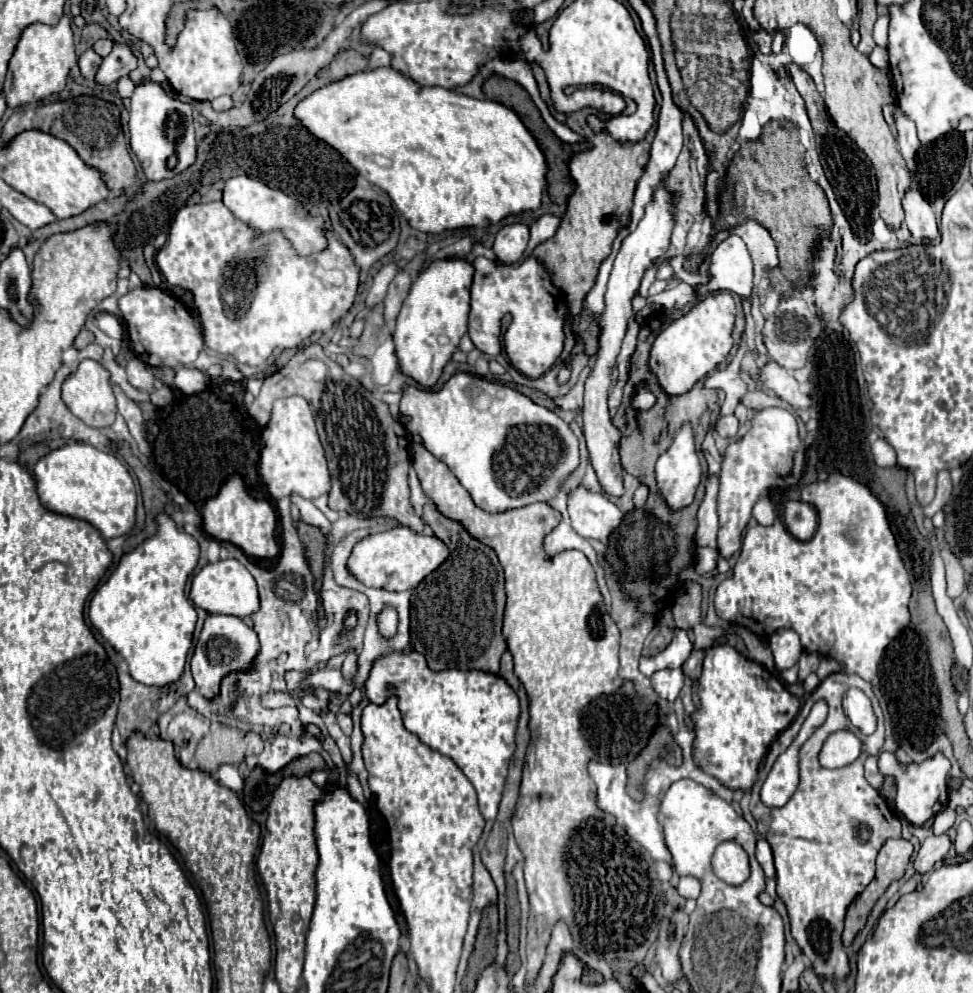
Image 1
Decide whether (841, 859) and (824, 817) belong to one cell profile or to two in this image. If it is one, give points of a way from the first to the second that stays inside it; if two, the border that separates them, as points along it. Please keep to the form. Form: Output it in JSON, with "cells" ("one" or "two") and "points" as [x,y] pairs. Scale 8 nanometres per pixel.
{"cells":"one","points":[[834,840]]}

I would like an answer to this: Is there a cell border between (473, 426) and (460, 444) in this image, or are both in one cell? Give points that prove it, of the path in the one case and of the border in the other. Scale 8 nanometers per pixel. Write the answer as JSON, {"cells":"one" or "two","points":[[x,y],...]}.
{"cells":"one","points":[[467,435]]}

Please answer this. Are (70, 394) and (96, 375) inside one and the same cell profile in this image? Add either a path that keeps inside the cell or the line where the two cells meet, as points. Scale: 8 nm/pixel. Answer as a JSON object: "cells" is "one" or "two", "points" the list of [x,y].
{"cells":"one","points":[[81,384]]}

